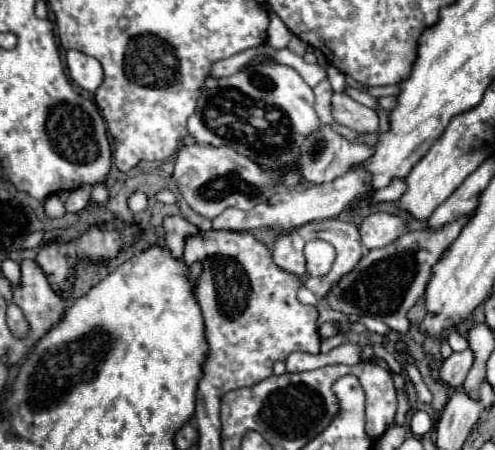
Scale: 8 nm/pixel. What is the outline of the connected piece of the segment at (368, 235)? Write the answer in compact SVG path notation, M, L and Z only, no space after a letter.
M390 212L368 214L360 224L362 244L368 250L388 246L398 236L402 236L406 230L408 230L406 220L400 214L390 214Z

